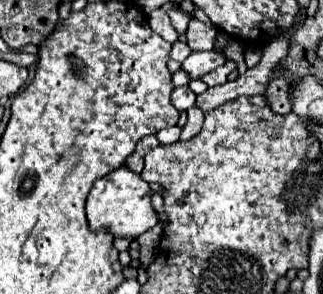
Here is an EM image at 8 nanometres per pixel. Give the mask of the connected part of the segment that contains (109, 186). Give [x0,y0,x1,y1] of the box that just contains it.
[87,165,159,237]

